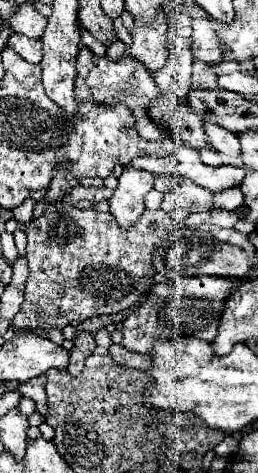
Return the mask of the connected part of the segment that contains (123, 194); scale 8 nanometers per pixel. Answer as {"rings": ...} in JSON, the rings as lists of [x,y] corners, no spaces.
{"rings":[[[127,167],[119,177],[119,185],[109,199],[109,213],[119,227],[131,227],[145,211],[145,195],[153,189],[153,173]]]}

